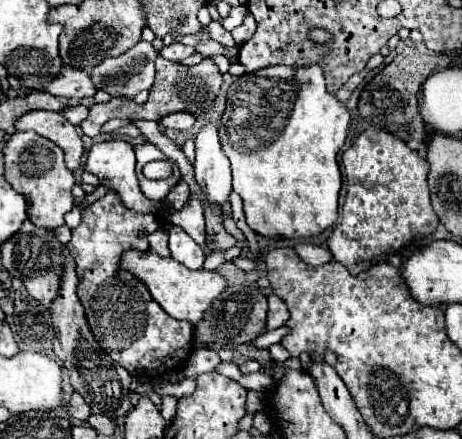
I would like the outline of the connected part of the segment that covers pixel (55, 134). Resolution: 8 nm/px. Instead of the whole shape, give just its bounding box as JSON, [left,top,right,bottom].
[16,111,84,171]

